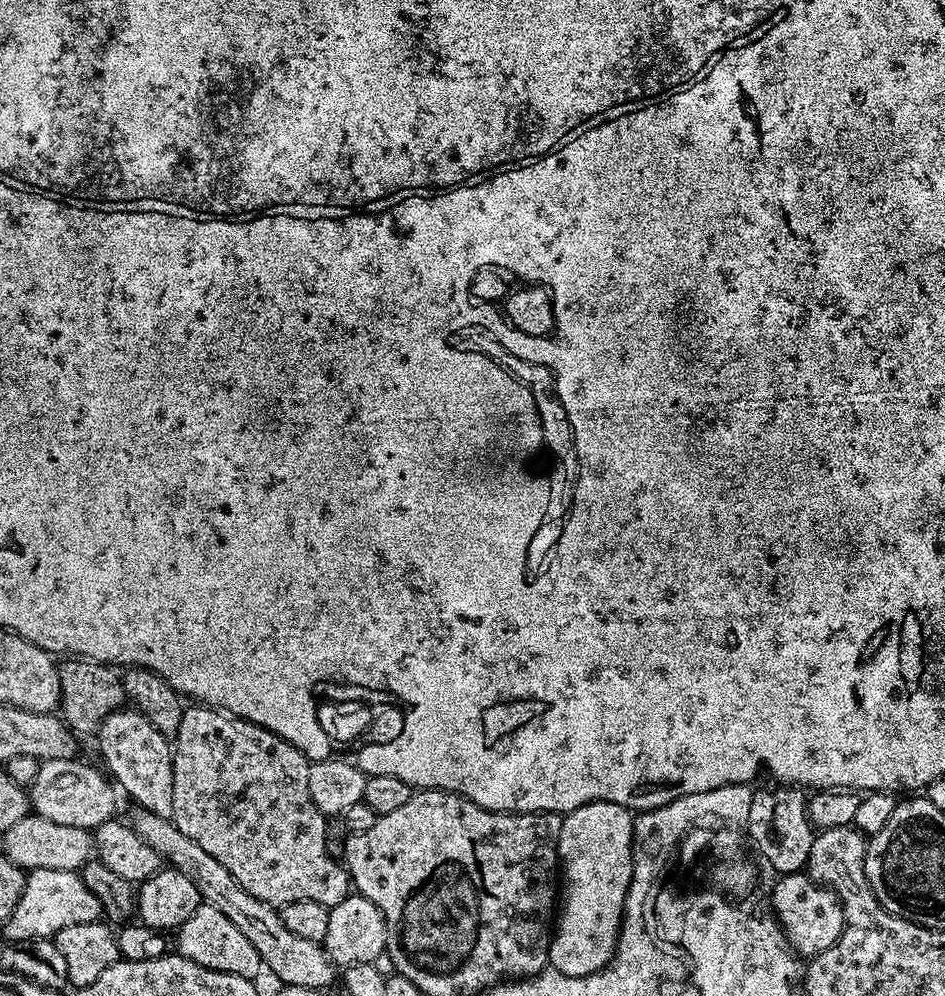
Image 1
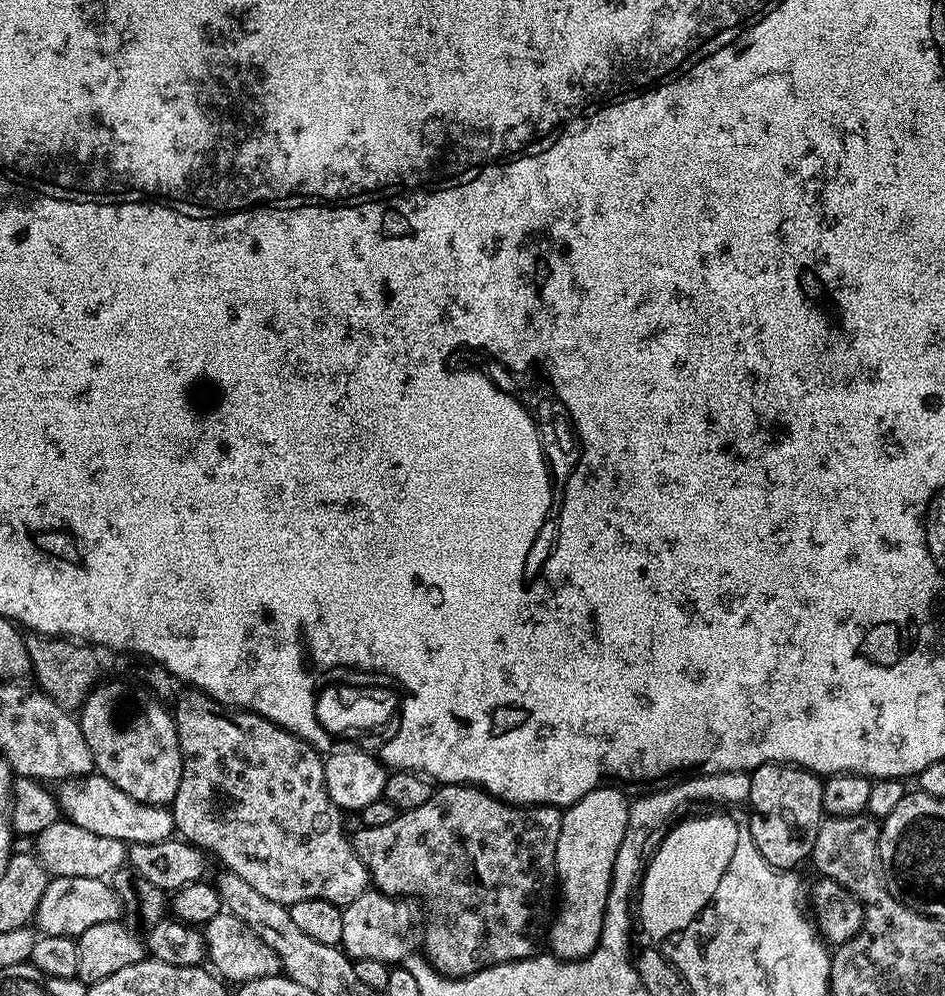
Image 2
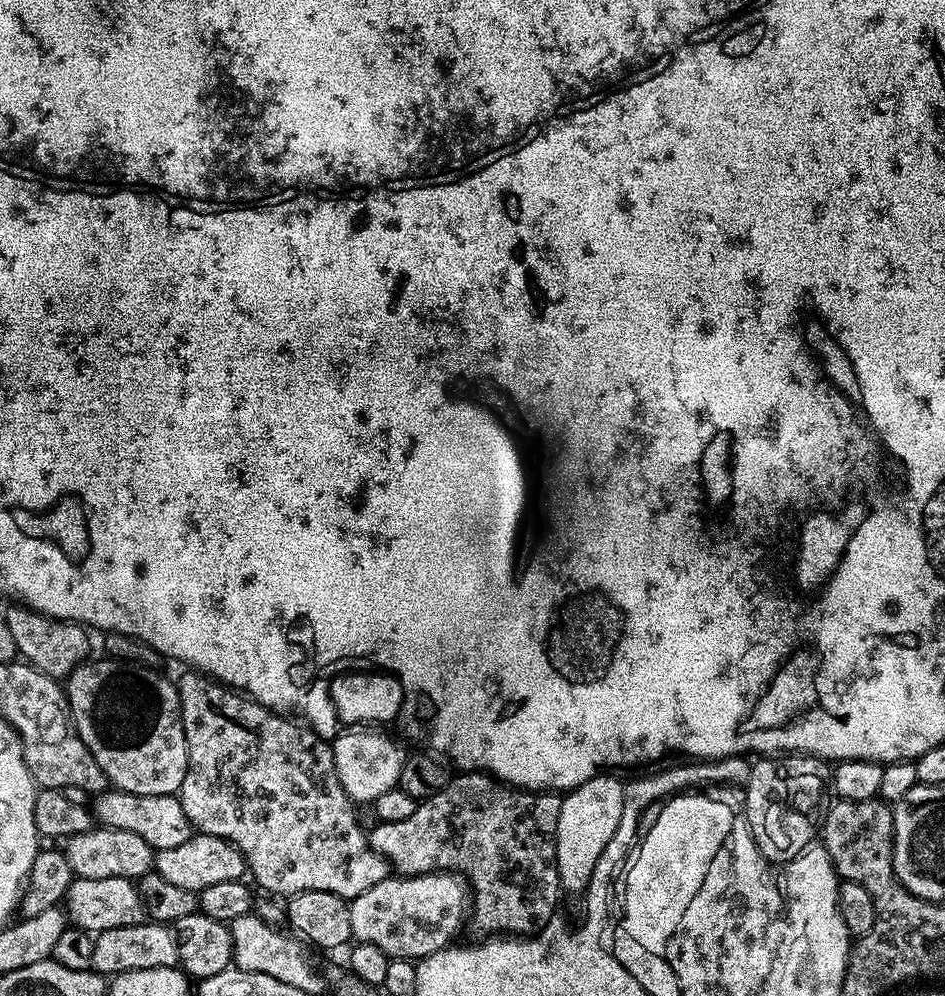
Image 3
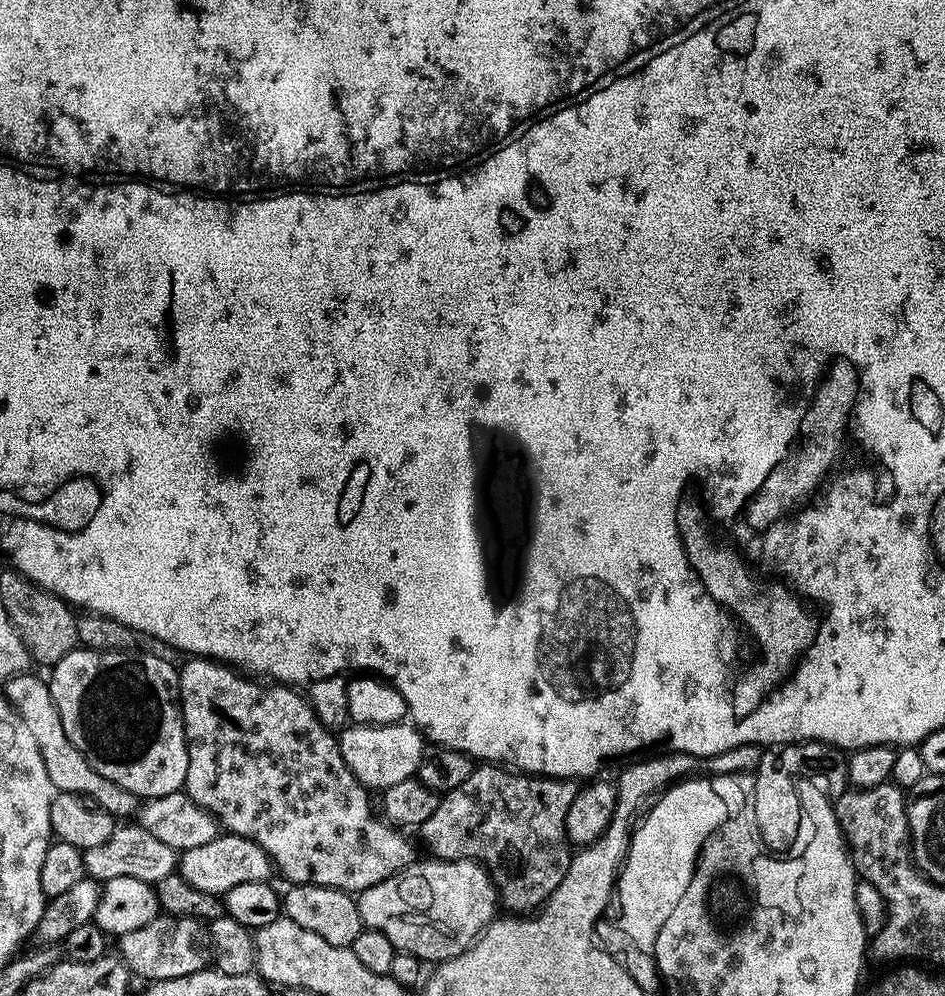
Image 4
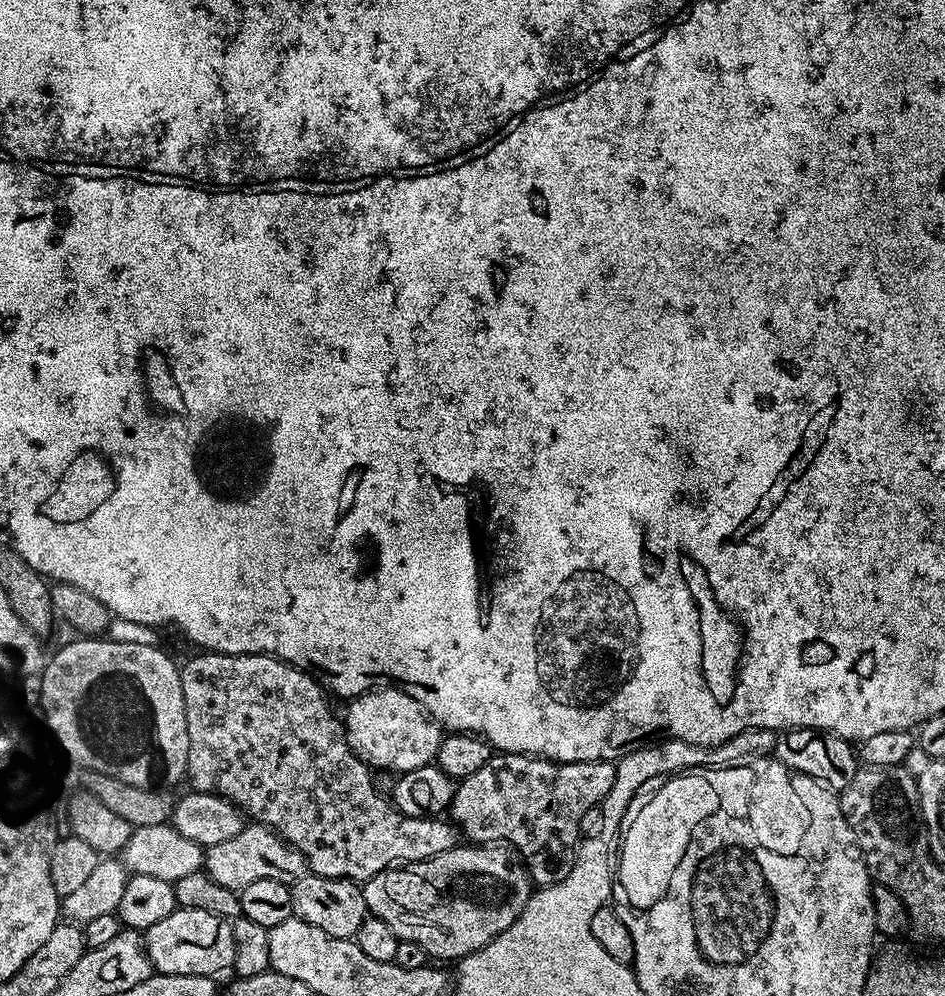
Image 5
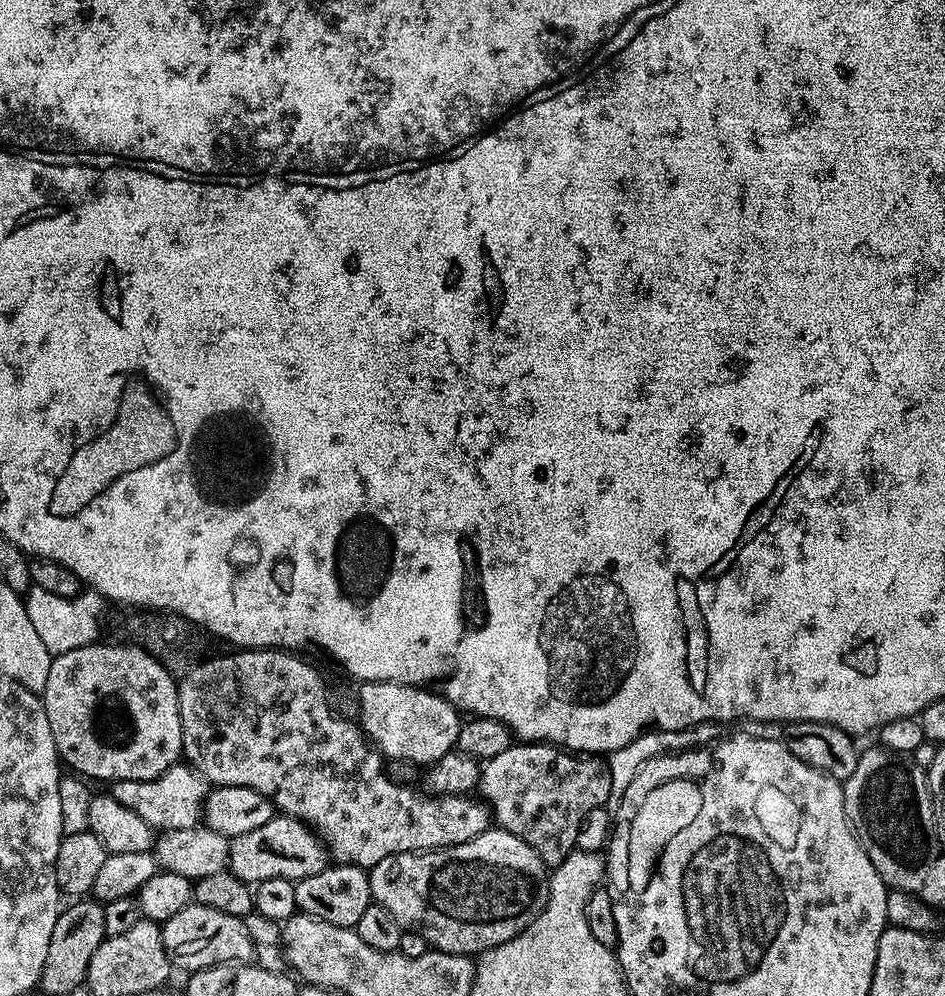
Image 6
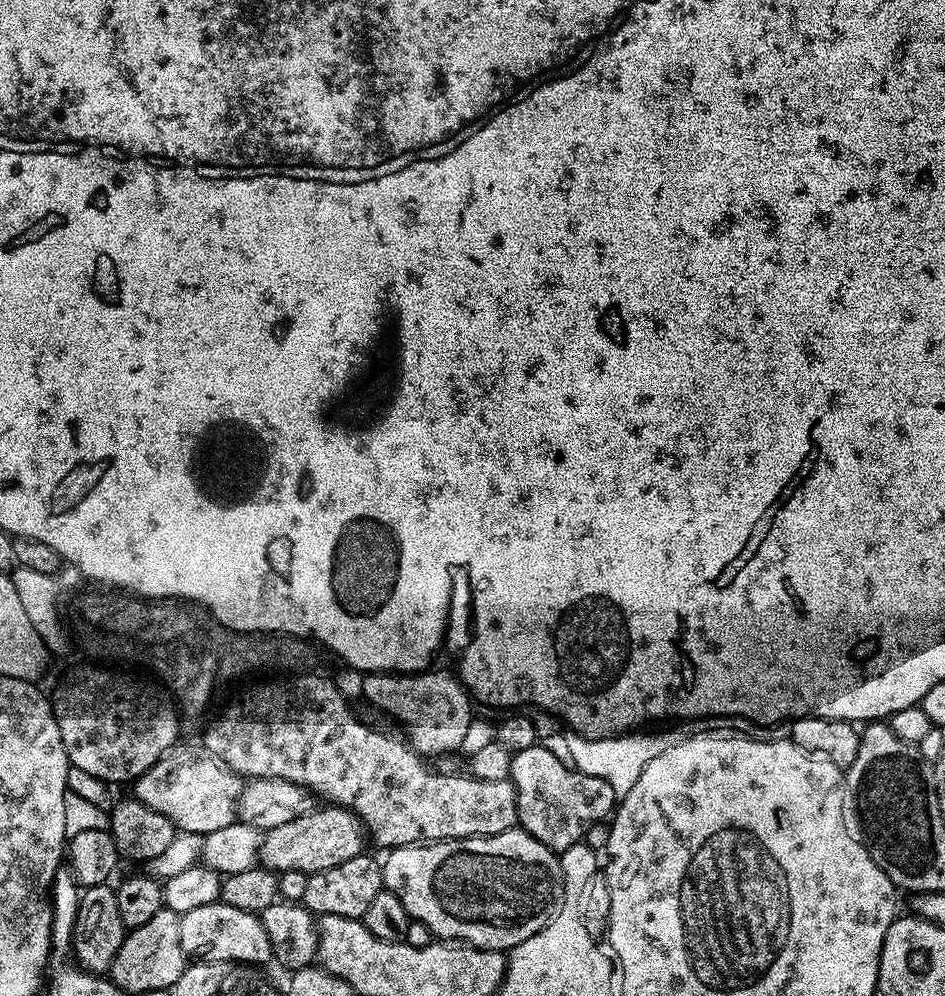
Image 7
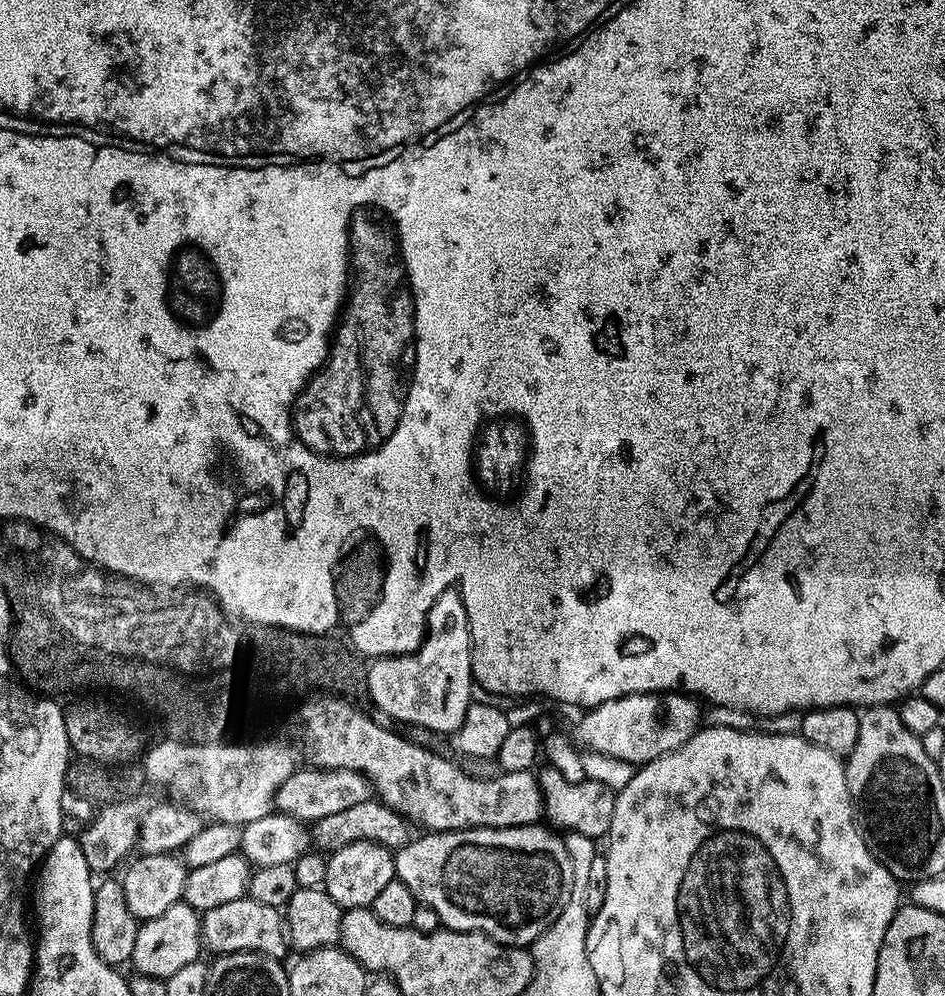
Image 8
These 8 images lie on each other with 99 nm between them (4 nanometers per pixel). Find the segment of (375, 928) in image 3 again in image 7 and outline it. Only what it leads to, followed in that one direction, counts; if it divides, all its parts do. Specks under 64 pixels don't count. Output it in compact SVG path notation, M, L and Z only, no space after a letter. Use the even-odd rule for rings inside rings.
M519 826L493 836L471 836L461 840L433 840L423 844L407 844L401 848L391 849L385 856L388 857L383 857L382 860L384 888L394 893L398 898L398 902L402 902L402 906L406 906L406 914L409 921L417 920L422 922L422 926L426 926L432 931L433 937L439 938L444 942L459 942L465 946L482 948L485 952L507 953L514 946L526 942L526 938L538 934L538 930L545 928L549 920L555 916L556 909L562 900L564 875L560 869L559 855L546 846L542 846L542 842L538 842L538 838L534 838L529 832L525 832Z

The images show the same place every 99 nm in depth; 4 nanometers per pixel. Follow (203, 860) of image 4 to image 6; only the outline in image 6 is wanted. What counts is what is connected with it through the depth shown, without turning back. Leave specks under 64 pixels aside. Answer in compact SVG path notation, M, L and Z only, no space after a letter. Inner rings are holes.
M273 815L266 826L258 826L231 841L230 870L238 879L249 886L270 878L286 878L295 882L310 878L310 874L318 874L323 868L329 867L329 849L327 852L323 842L302 821L295 820L292 816L295 815Z

